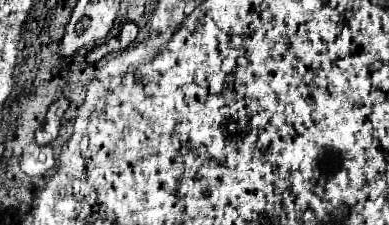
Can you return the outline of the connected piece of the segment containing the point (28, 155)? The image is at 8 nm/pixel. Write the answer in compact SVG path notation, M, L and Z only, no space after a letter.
M35 142L25 146L21 152L21 158L19 158L19 166L21 166L21 172L27 176L45 174L47 170L51 170L55 166L51 146L39 146Z

